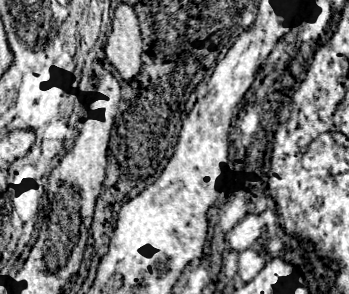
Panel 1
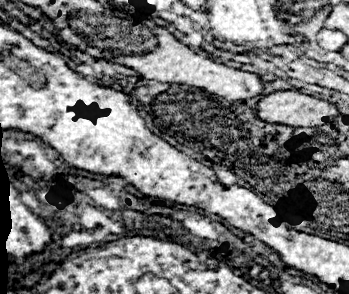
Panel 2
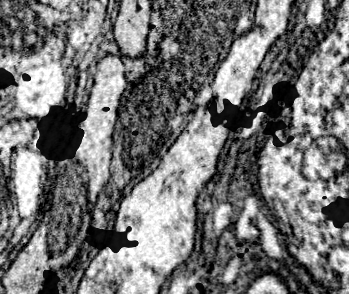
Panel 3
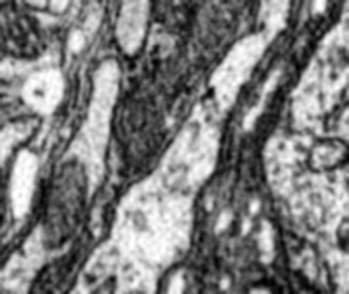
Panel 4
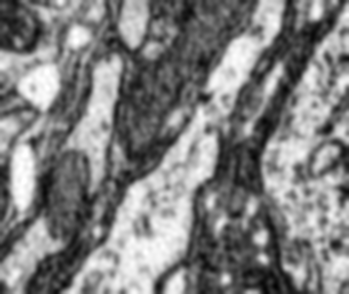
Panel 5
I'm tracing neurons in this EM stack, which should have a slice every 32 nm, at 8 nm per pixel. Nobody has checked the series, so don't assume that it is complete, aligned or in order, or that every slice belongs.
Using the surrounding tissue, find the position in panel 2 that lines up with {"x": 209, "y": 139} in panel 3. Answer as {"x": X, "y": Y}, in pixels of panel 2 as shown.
{"x": 183, "y": 184}

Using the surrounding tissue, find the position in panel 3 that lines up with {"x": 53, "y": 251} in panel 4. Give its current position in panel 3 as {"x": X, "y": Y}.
{"x": 58, "y": 251}

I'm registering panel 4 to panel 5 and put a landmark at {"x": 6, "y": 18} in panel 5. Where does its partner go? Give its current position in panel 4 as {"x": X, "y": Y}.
{"x": 5, "y": 26}

